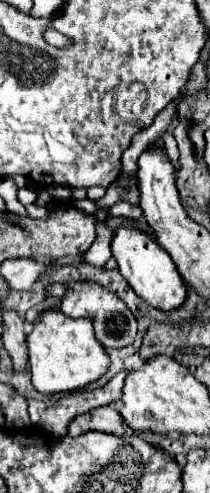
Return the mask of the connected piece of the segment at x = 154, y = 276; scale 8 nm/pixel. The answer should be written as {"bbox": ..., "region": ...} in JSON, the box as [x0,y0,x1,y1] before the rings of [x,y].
{"bbox":[111,225,187,311],"region":[[[133,225],[127,227],[117,227],[115,237],[111,241],[111,251],[113,257],[117,259],[117,267],[121,275],[127,279],[131,289],[149,305],[161,309],[161,311],[175,311],[185,303],[187,291],[185,291],[185,281],[181,279],[179,271],[175,269],[175,263],[171,261],[169,253],[161,249],[155,241],[155,237],[147,231],[141,231]]]}

